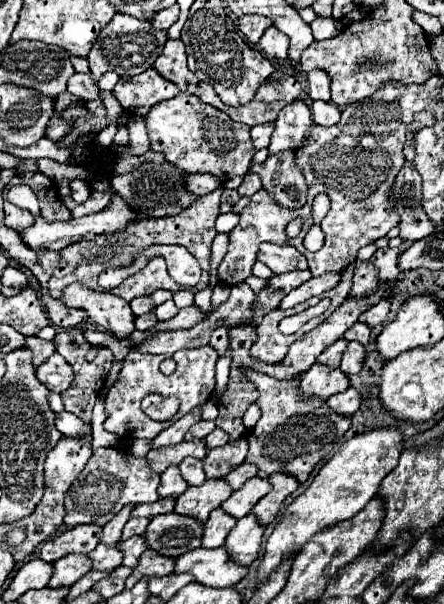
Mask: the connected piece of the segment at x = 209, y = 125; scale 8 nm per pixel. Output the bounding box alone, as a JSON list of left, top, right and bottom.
[146,94,254,182]

